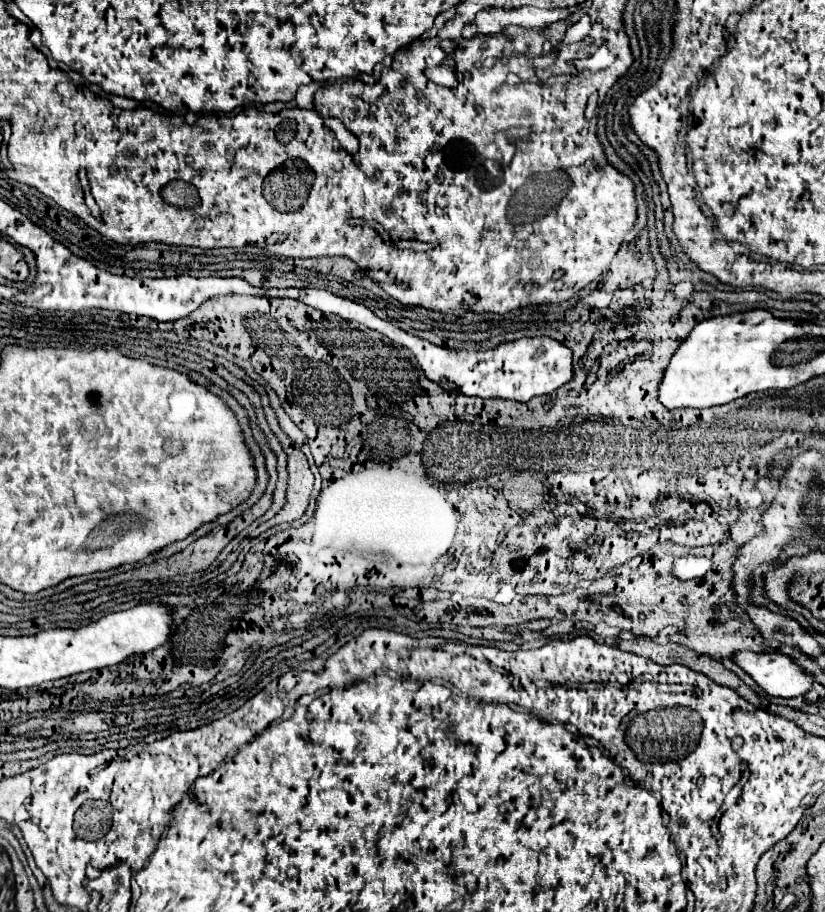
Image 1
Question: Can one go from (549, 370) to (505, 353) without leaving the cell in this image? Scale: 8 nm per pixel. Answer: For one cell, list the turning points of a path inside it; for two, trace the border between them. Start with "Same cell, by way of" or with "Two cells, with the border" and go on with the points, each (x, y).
Same cell, by way of (525, 366)

